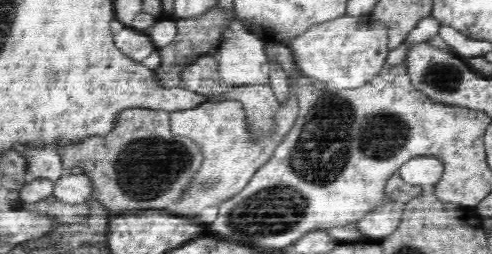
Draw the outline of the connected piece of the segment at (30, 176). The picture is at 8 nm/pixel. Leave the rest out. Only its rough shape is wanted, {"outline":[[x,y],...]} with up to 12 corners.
{"outline":[[16,146],[28,152],[26,180],[63,175],[55,146]]}

